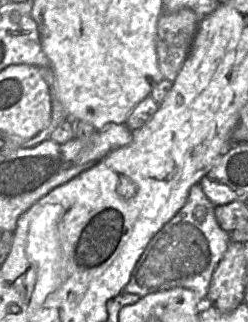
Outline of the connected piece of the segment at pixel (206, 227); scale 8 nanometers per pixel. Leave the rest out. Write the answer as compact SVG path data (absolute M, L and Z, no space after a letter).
M200 183L194 184L189 190L185 205L148 244L124 292L144 297L182 287L191 289L200 302L206 301L212 275L231 242L230 233L223 230L217 222L215 207Z

